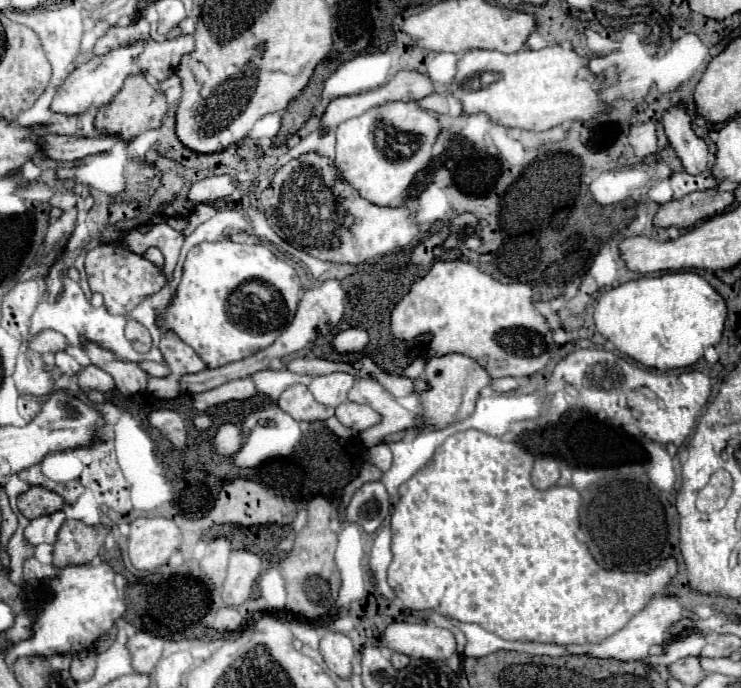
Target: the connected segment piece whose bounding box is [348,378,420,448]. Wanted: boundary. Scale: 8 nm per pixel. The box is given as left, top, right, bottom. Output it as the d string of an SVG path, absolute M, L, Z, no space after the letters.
M358 378L348 394L348 400L358 404L368 404L380 414L378 426L372 426L370 430L362 430L358 436L366 448L372 448L382 442L382 438L390 432L400 432L404 428L412 428L420 424L418 412L408 412L402 408L388 390L384 390L376 380L372 378Z

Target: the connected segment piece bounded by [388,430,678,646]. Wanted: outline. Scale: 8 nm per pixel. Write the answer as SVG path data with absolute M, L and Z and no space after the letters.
M466 430L450 436L434 454L432 464L424 466L420 472L416 472L408 482L404 482L398 492L400 500L394 506L392 512L392 554L394 560L388 570L388 582L394 590L394 594L402 600L402 604L410 610L436 610L438 614L460 620L460 622L474 622L480 624L482 628L494 632L496 636L504 640L520 640L520 642L540 642L540 644L558 644L558 646L568 646L568 644L586 644L586 642L602 642L614 632L622 630L630 622L632 616L642 612L642 608L656 596L664 594L678 570L678 562L674 556L668 556L660 560L656 568L650 572L616 572L604 570L598 562L594 562L594 556L590 554L588 546L576 538L576 532L580 530L580 520L578 520L578 508L582 504L580 494L572 488L560 488L552 486L548 490L538 490L530 482L530 472L532 472L534 456L526 452L522 446L516 442L502 442L500 438L488 436L478 430Z

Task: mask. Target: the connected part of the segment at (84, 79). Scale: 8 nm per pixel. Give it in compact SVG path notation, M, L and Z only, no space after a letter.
M132 42L128 46L120 46L104 56L94 56L90 62L76 68L64 80L64 84L56 90L50 110L58 112L58 114L66 114L66 116L80 116L80 114L86 114L88 110L110 104L134 68L134 56L138 56L142 50L144 50L144 42Z

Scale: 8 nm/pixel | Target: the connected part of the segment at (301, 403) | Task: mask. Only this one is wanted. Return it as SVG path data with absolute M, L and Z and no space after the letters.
M294 384L286 388L278 398L278 406L280 410L288 412L294 420L316 422L334 416L334 408L318 404L304 384Z

